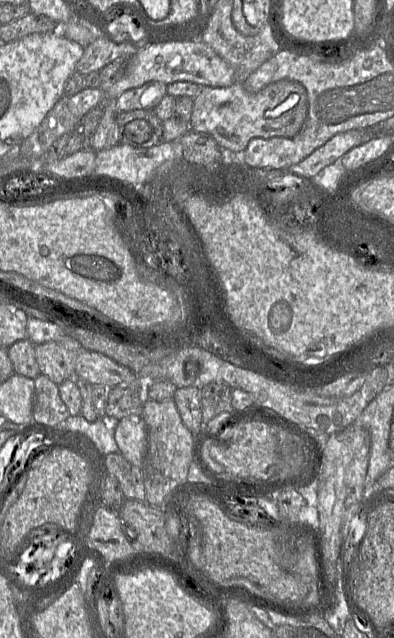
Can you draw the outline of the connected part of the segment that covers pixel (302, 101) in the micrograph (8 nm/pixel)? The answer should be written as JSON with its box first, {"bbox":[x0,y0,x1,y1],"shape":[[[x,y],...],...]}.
{"bbox":[190,79,308,151],"shape":[[[283,79],[256,93],[248,92],[243,81],[228,87],[202,86],[194,97],[190,130],[211,135],[221,148],[244,151],[252,138],[293,137],[308,114],[308,94],[298,81]]]}

